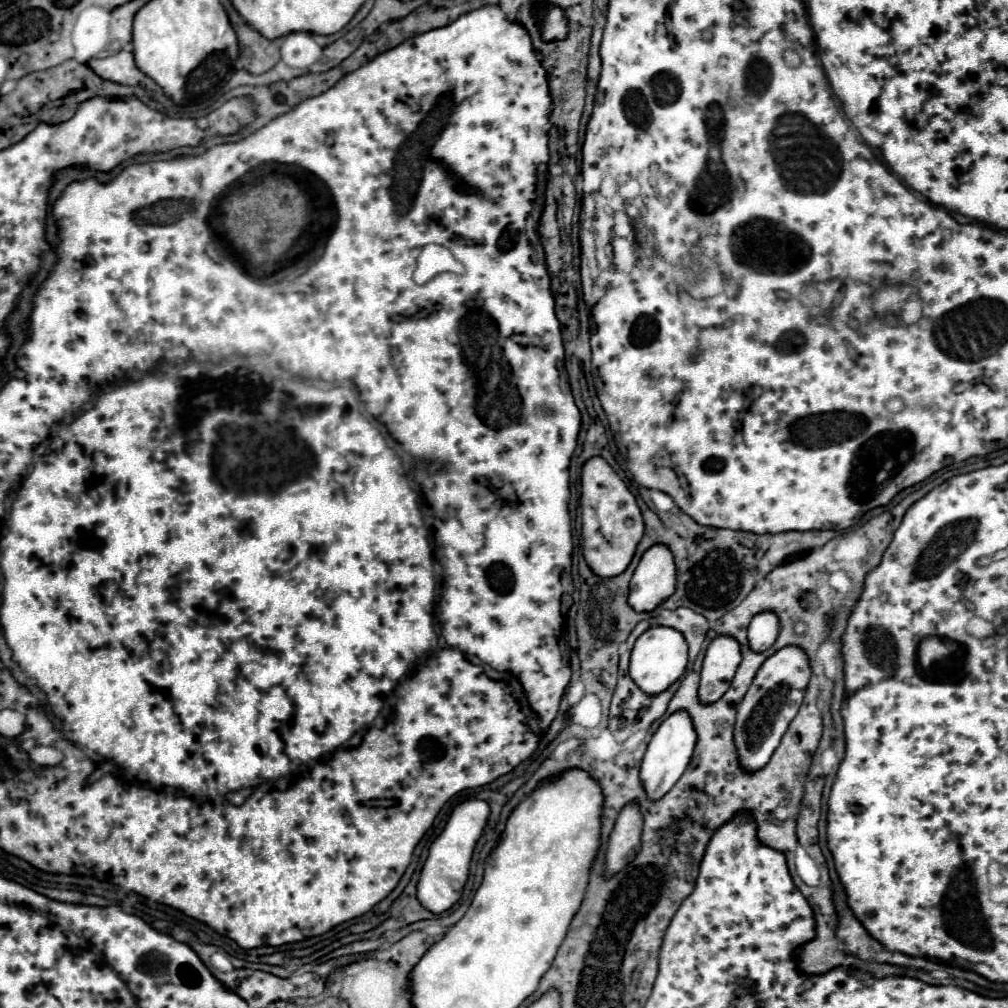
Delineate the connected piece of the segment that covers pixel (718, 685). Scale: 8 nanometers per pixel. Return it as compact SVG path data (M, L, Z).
M721 635L711 641L705 653L699 683L699 701L703 705L715 703L725 695L739 663L741 663L741 651L735 639L727 639L725 635Z

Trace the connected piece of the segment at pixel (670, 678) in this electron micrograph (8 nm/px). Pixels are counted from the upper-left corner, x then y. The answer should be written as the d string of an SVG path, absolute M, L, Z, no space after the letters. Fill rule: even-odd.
M651 627L635 641L629 675L643 693L657 695L663 693L669 685L673 685L685 673L685 667L687 667L687 643L683 635L679 635L679 631L671 627Z

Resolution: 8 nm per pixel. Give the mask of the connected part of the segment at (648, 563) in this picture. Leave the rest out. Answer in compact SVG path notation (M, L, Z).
M653 545L633 573L629 605L639 613L653 611L675 593L675 579L677 571L671 551L663 545Z

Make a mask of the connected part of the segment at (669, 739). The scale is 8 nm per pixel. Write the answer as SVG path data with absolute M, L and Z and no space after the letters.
M677 711L675 715L667 717L659 725L659 729L655 731L655 735L645 751L645 757L643 757L643 763L639 769L639 779L641 779L643 789L649 799L657 801L671 791L671 787L679 781L679 777L687 769L693 747L695 747L695 729L691 727L691 719L687 719L687 715L683 715L683 711Z

